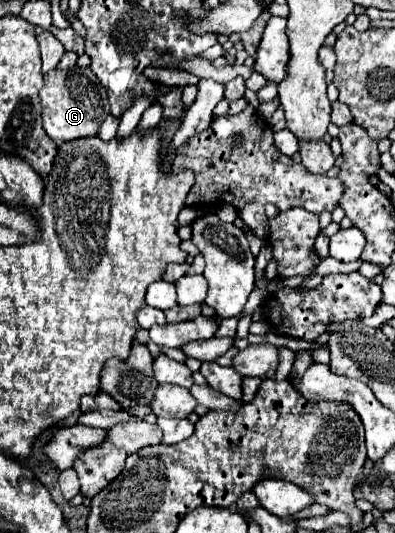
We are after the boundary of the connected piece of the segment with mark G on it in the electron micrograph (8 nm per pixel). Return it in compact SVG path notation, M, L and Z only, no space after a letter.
M75 67L67 71L51 69L47 75L43 75L43 81L45 83L39 89L39 99L43 129L47 135L57 143L95 135L101 121L109 115L109 101L105 87L101 87L93 71L89 67Z

